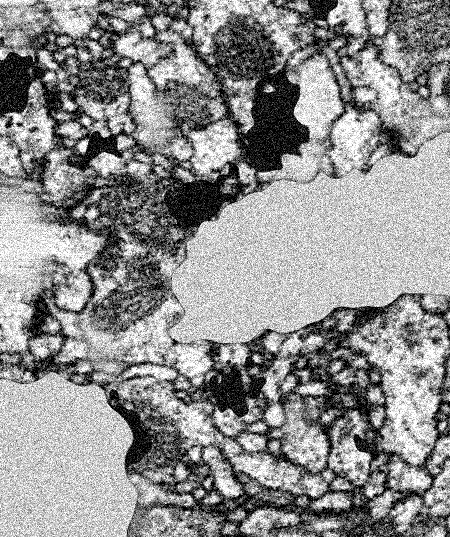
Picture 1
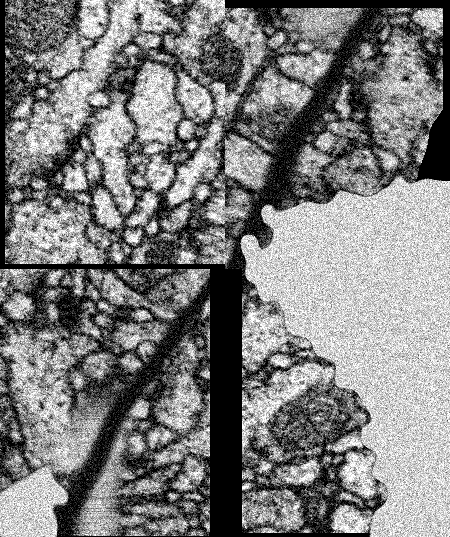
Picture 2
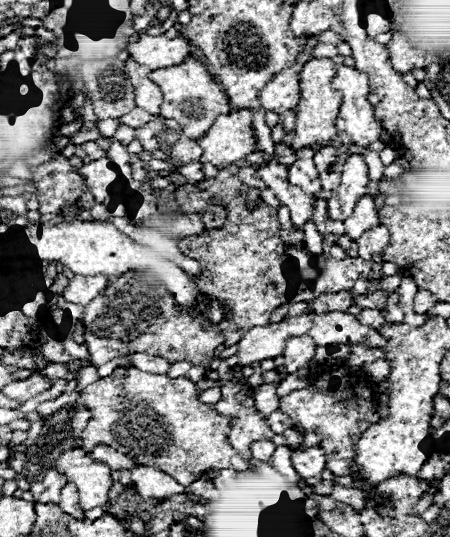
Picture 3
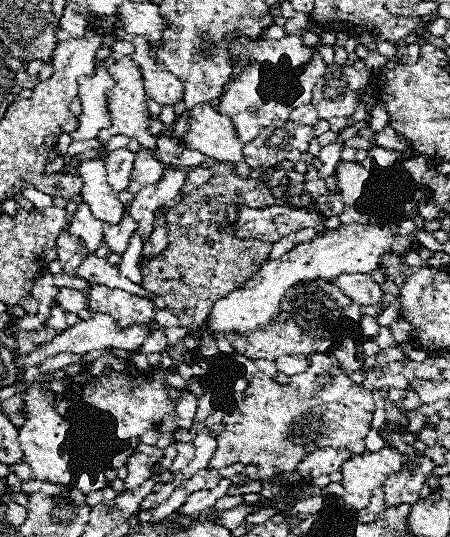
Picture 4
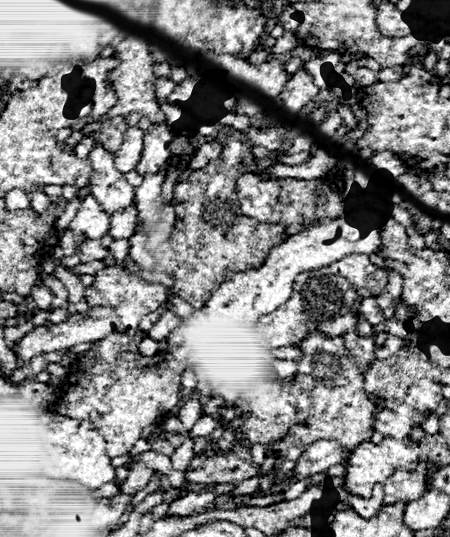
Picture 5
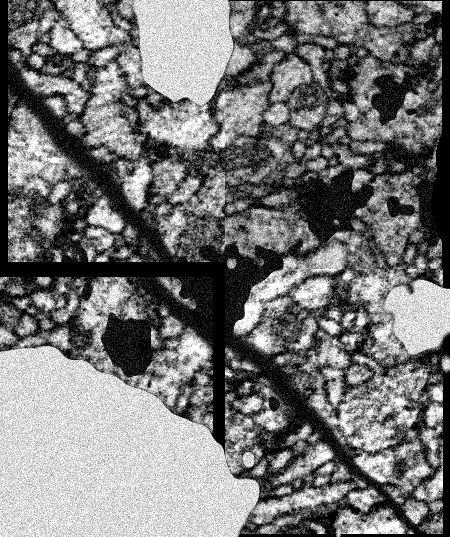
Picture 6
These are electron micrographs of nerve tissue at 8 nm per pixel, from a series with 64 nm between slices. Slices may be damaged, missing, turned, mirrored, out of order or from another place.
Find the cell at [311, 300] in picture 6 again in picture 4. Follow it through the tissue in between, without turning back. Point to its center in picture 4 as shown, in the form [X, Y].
[360, 287]

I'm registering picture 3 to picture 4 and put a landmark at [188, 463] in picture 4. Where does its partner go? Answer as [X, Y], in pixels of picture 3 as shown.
[261, 463]

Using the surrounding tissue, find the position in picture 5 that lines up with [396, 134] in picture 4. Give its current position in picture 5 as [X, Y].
[387, 153]

